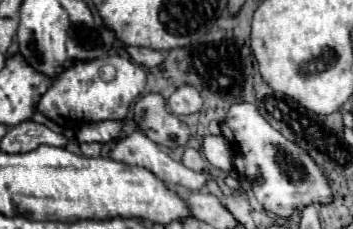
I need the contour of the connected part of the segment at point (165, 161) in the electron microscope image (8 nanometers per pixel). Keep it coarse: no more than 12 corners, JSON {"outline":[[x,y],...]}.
{"outline":[[141,131],[117,139],[111,159],[161,181],[199,189],[207,173],[173,161]]}

